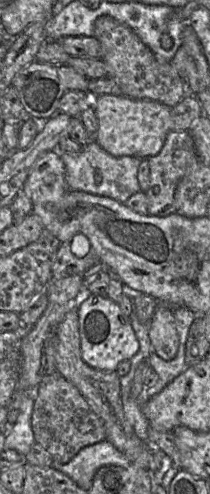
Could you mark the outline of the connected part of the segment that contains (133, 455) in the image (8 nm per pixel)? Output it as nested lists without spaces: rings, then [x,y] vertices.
[[[74,306],[66,314],[64,320],[58,327],[55,362],[56,371],[78,388],[94,413],[103,420],[106,439],[122,452],[131,464],[148,470],[152,477],[152,473],[160,469],[163,458],[168,456],[163,451],[156,450],[150,443],[139,439],[127,421],[121,397],[120,376],[117,370],[98,370],[90,367],[82,359],[78,306]]]

